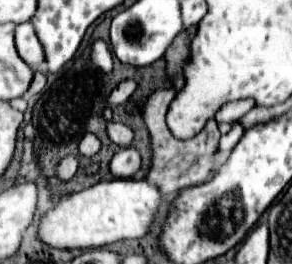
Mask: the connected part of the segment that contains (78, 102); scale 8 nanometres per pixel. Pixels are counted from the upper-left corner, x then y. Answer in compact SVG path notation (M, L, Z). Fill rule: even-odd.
M161 59L161 65L155 63L151 65L151 71L149 69L135 69L135 67L127 67L127 65L121 65L119 61L115 61L115 69L111 75L105 75L101 73L99 69L85 69L85 71L73 71L73 73L63 73L47 91L45 95L37 101L35 109L33 109L33 127L37 129L37 135L35 135L35 149L39 151L39 165L41 169L45 169L49 181L51 181L51 187L57 191L57 193L73 193L73 191L81 191L81 189L87 189L91 187L95 181L99 181L99 177L103 179L105 177L105 163L123 147L115 145L109 137L107 137L107 121L99 109L99 99L107 99L109 93L125 79L135 79L141 87L149 83L149 89L159 89L159 87L171 87L171 81L165 77L165 59ZM83 133L95 133L99 139L101 139L101 151L93 157L93 159L83 159L81 157L81 165L79 165L79 173L71 179L71 181L53 181L55 177L55 167L57 163L65 157L65 155L79 155L77 153L77 145L83 137ZM95 161L101 161L103 163L103 173L97 175L97 177L85 177L83 169L89 165L89 163L95 163Z

